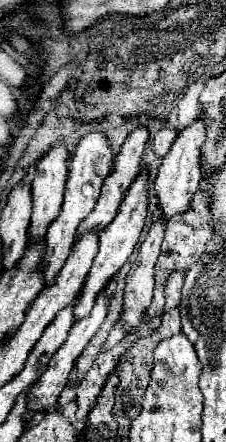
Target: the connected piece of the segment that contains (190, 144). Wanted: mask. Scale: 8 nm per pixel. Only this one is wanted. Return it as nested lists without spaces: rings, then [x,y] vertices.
[[[195,120],[189,128],[181,130],[169,150],[169,154],[161,160],[157,178],[155,178],[155,194],[161,210],[161,218],[169,220],[169,216],[183,214],[189,210],[193,194],[199,188],[201,182],[201,168],[199,168],[199,156],[201,156],[201,146],[205,142],[205,124],[201,120]]]

